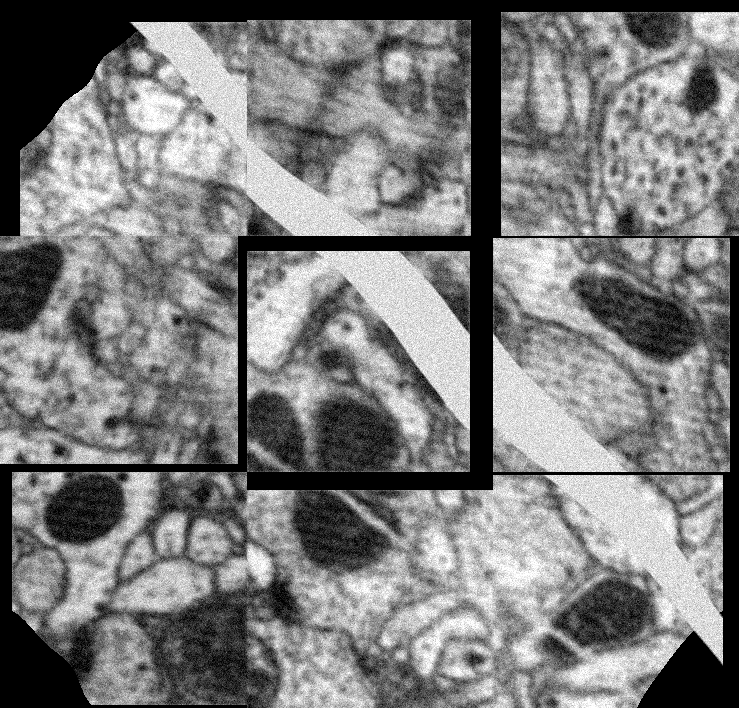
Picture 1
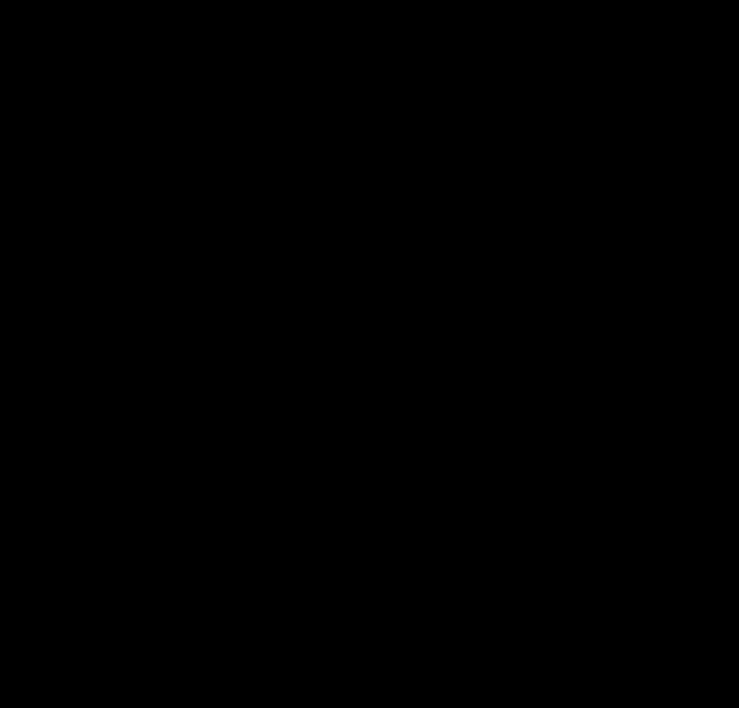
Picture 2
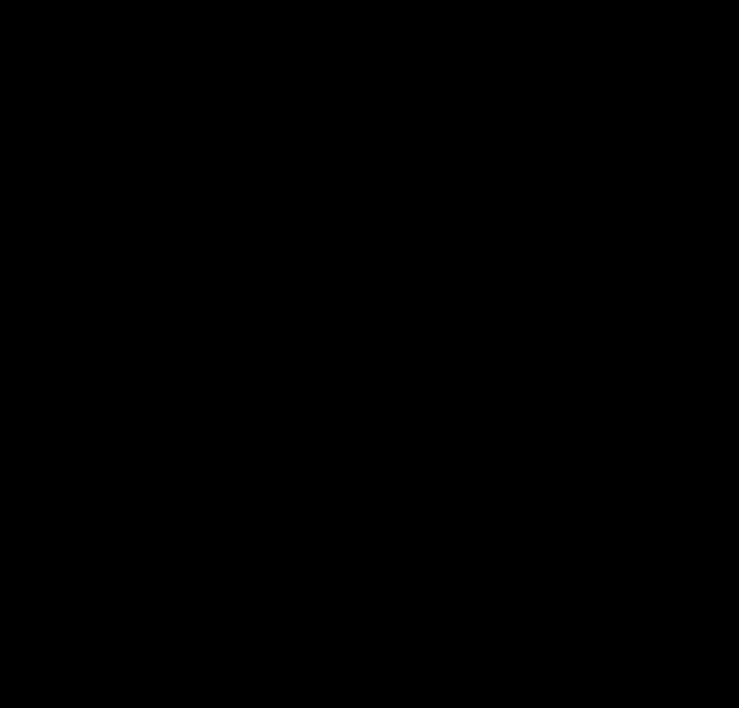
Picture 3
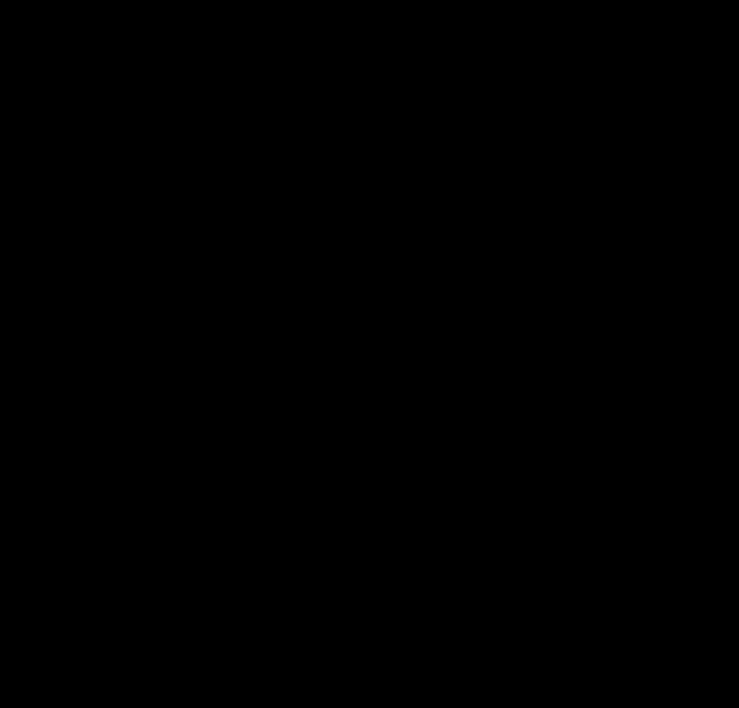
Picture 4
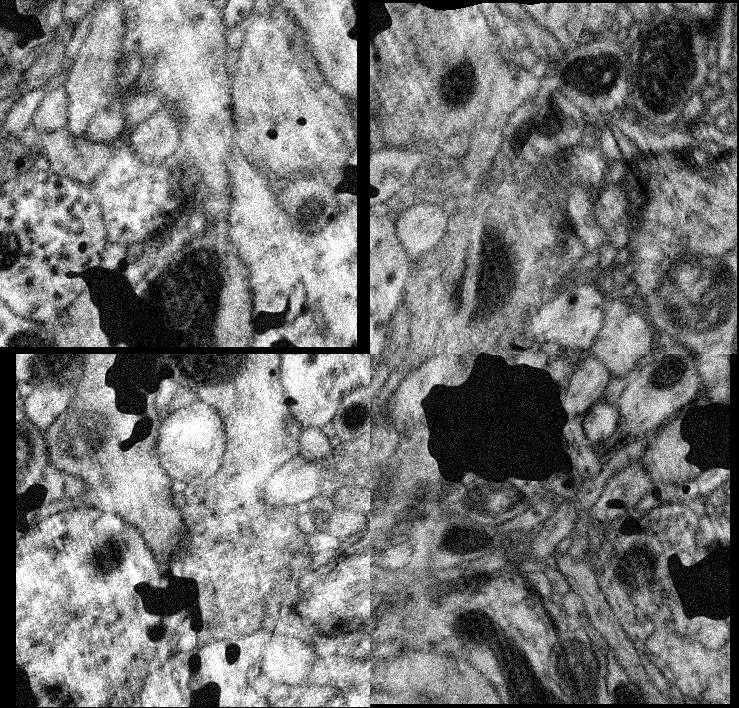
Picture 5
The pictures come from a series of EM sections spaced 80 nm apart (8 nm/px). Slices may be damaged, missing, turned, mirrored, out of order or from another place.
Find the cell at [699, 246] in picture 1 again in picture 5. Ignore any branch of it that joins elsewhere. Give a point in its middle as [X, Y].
[105, 125]

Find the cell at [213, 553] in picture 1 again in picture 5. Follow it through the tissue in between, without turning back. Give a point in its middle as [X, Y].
[588, 384]

